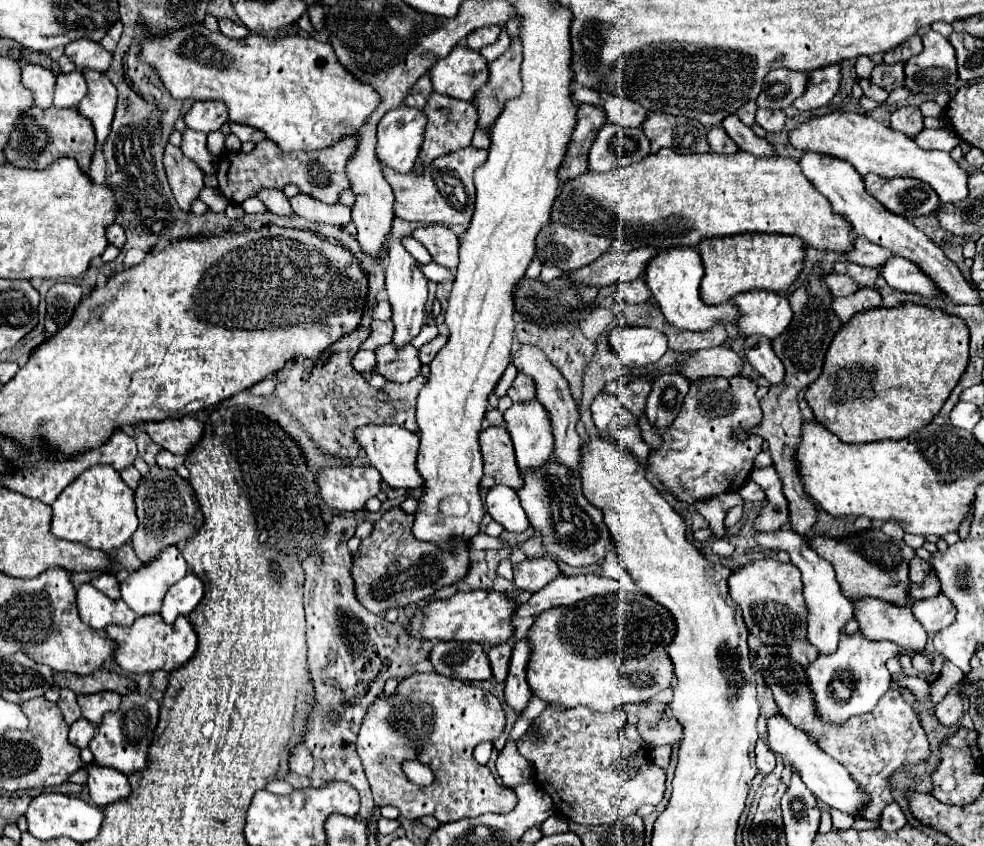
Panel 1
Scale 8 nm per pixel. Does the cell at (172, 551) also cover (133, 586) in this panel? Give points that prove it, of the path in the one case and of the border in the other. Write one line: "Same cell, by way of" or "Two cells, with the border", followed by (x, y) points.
Same cell, by way of (159, 578)

